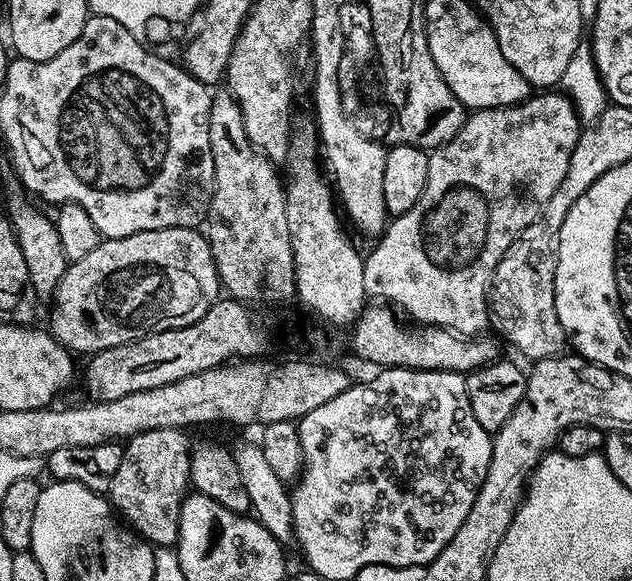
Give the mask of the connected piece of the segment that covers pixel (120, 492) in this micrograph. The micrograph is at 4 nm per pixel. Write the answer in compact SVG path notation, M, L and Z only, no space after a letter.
M159 428L146 430L132 437L123 445L122 462L114 473L114 482L110 482L108 487L107 495L110 497L110 503L122 517L123 523L153 546L172 548L178 539L182 502L184 497L189 495L192 483L190 462L193 445L188 444L188 434L187 431L178 428Z

